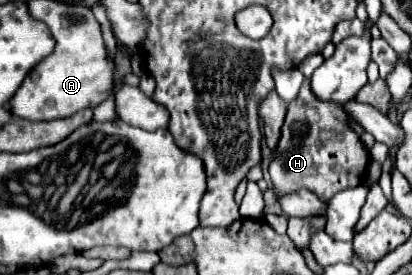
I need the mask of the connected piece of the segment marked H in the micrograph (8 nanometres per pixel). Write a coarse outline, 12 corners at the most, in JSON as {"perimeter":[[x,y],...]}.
{"perimeter":[[304,81],[268,167],[274,193],[330,201],[370,153]]}

